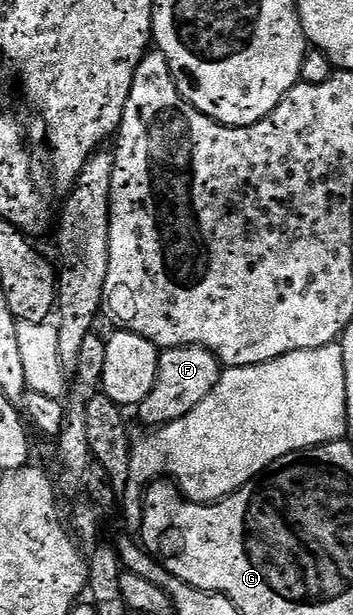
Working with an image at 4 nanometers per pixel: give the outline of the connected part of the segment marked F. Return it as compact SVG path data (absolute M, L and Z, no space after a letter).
M178 346L162 351L159 355L159 379L155 381L153 392L149 392L137 407L140 420L147 428L158 428L189 416L189 412L193 412L193 408L213 392L223 371L219 357L203 346Z

